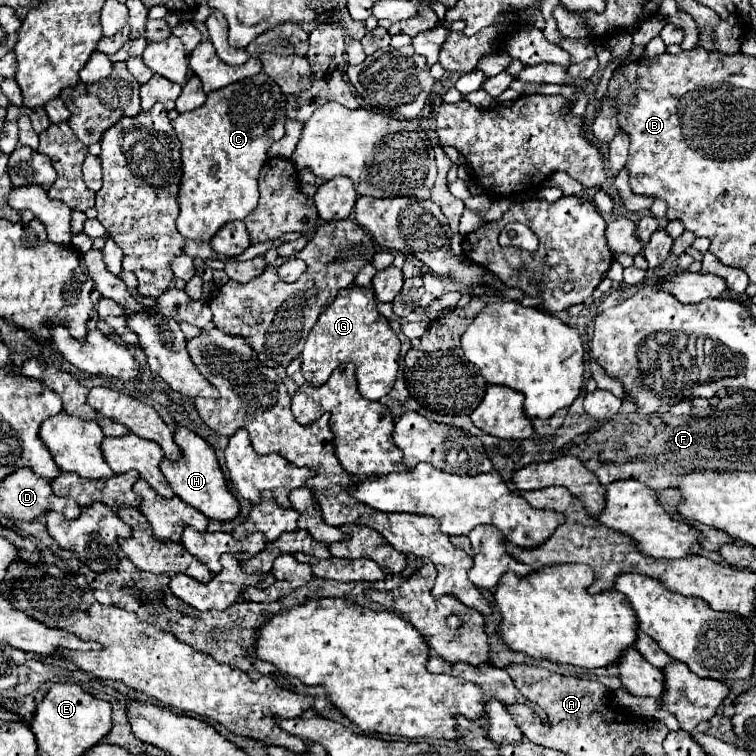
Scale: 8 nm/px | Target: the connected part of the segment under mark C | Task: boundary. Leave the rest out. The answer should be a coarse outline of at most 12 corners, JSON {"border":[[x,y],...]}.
{"border":[[265,74],[207,94],[181,142],[177,230],[209,242],[259,198],[285,96]]}

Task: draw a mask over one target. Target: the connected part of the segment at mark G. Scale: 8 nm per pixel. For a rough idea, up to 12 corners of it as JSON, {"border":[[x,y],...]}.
{"border":[[371,288],[341,290],[309,332],[301,372],[353,362],[363,398],[399,370],[399,338]]}

